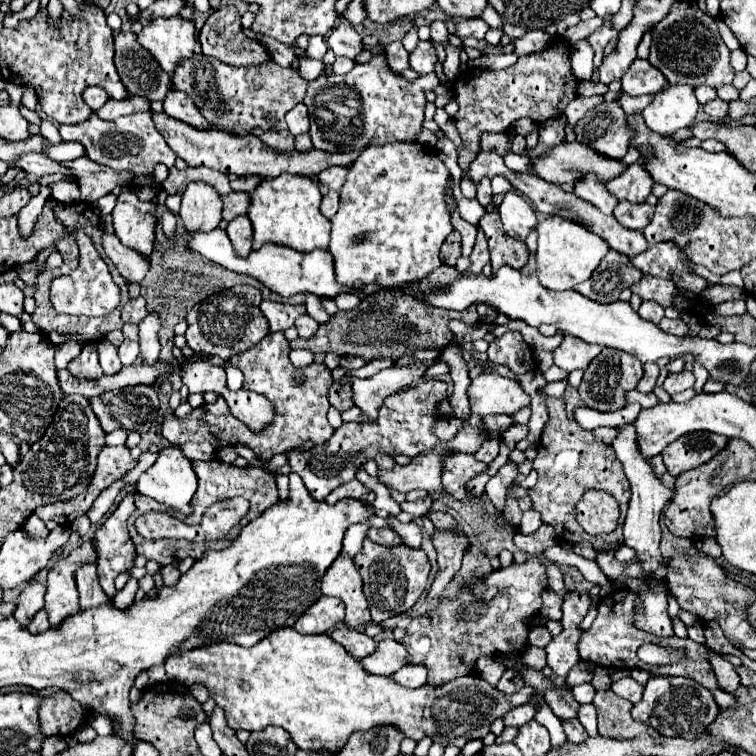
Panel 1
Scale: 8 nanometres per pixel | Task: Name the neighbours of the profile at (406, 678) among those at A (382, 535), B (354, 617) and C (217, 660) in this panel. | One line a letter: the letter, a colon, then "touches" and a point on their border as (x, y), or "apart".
A: apart
B: apart
C: touches (407, 686)

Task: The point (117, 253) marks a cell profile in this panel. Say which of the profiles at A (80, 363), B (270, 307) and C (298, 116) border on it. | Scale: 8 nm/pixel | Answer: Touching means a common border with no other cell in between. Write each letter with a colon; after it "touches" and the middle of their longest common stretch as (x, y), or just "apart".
A: apart
B: apart
C: apart

